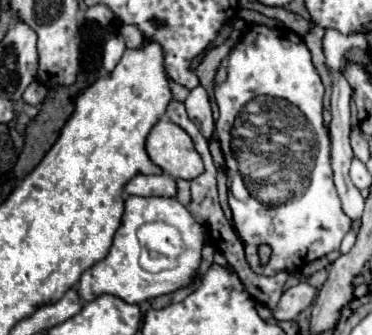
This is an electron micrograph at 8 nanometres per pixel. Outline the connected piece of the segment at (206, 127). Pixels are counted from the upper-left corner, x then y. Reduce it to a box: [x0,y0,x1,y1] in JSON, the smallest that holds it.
[185,86,215,138]

